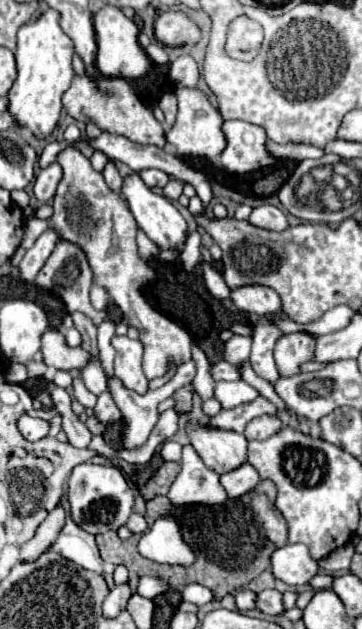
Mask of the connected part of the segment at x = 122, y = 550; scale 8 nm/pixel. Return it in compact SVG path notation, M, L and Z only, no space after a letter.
M265 479L251 493L239 499L231 499L225 505L191 507L183 521L183 529L189 535L189 543L195 547L197 553L197 561L191 567L167 567L143 559L137 551L137 541L139 541L137 535L131 535L127 541L121 541L115 531L107 531L103 535L97 535L95 539L101 557L105 561L109 559L113 565L121 565L125 563L127 557L127 561L131 563L127 565L131 589L135 587L141 575L157 575L157 579L169 583L169 589L183 589L187 583L205 585L207 589L211 589L215 601L221 601L225 595L239 591L249 581L259 577L265 569L269 569L273 551L287 545L287 521L273 505L275 497L277 497L275 483Z

